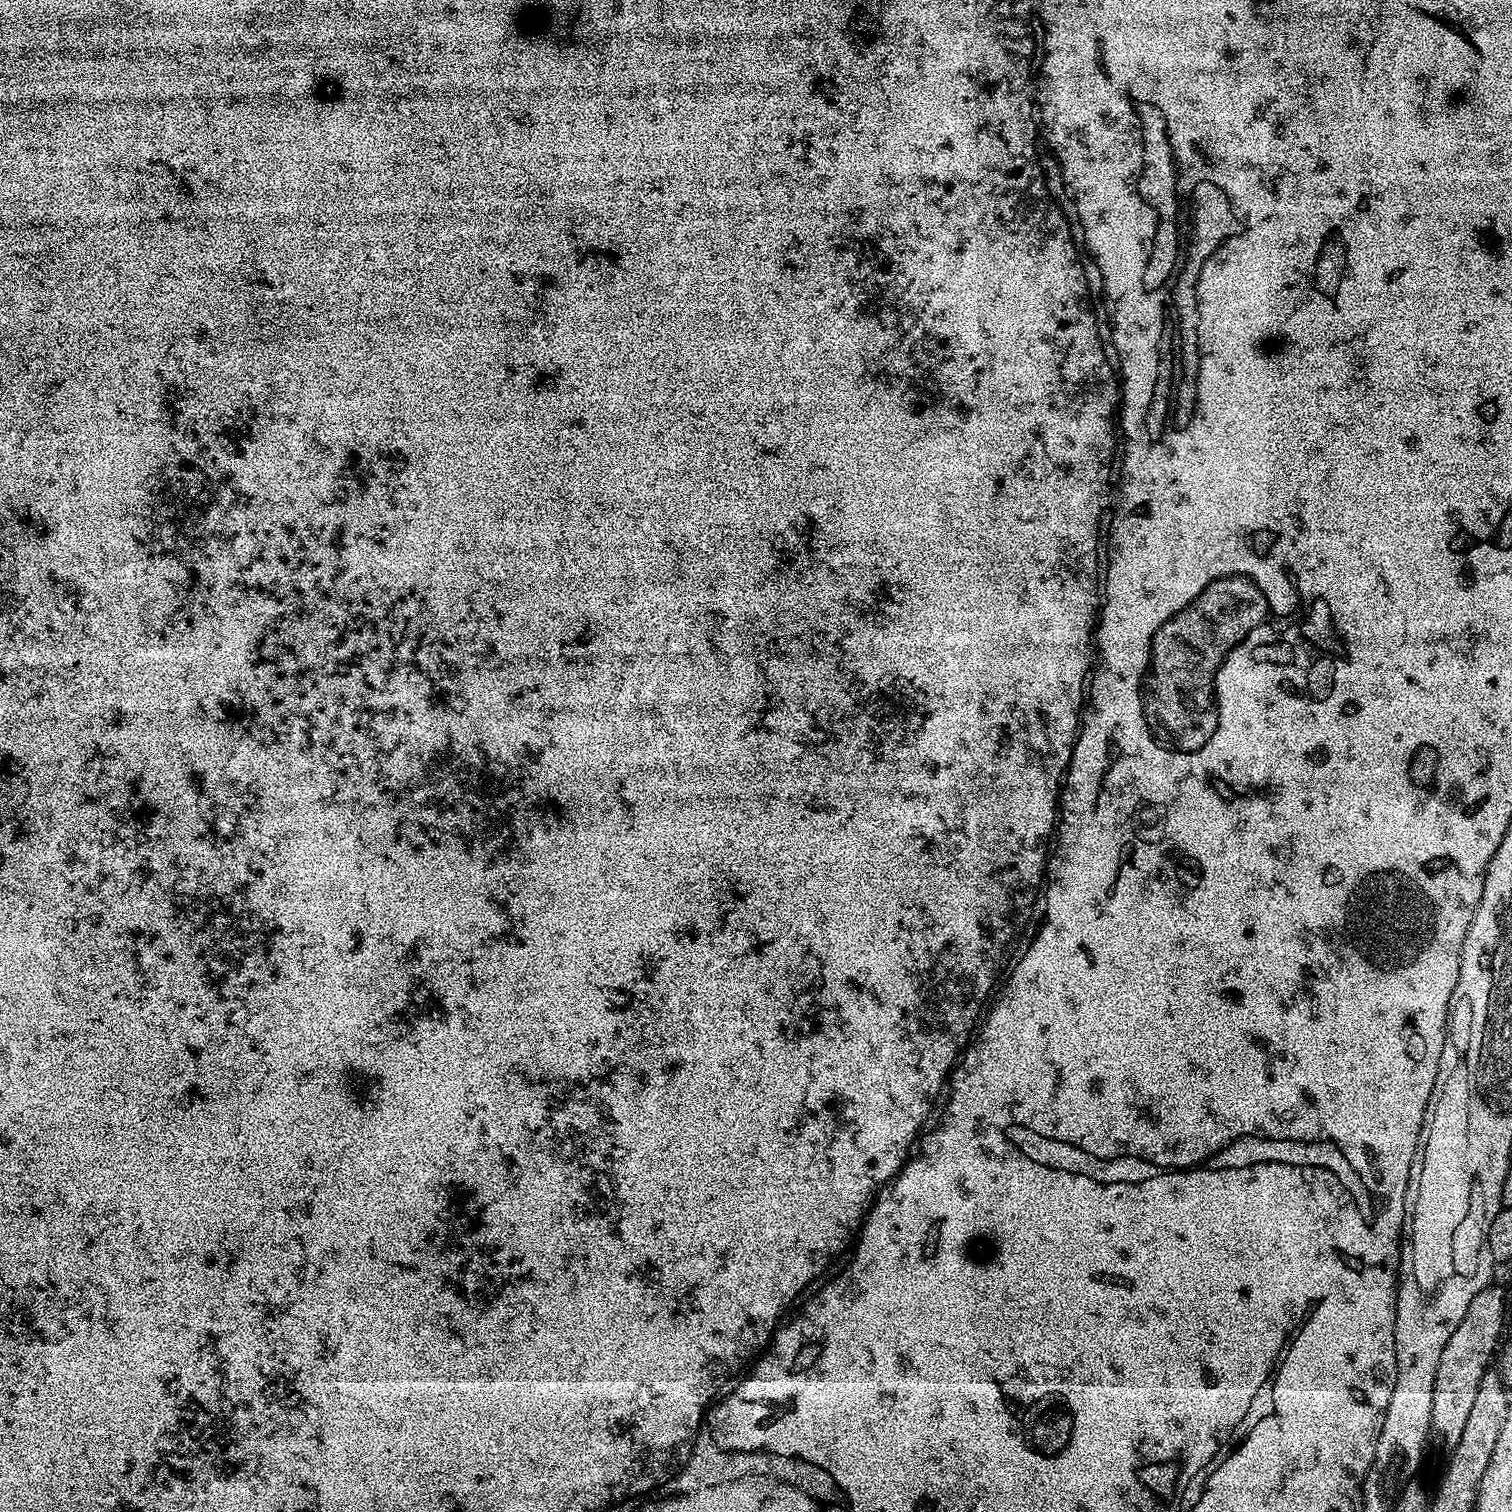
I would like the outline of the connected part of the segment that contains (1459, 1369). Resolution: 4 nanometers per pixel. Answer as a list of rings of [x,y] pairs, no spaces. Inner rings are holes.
[[[1486,1287],[1474,1296],[1474,1302],[1470,1302],[1466,1310],[1466,1318],[1458,1322],[1458,1330],[1450,1334],[1450,1342],[1446,1342],[1442,1358],[1438,1358],[1438,1374],[1434,1374],[1430,1432],[1445,1446],[1456,1444],[1462,1435],[1462,1430],[1466,1427],[1466,1418],[1478,1394],[1478,1386],[1482,1386],[1482,1378],[1490,1371],[1491,1364],[1488,1363],[1491,1360],[1493,1363],[1501,1343],[1500,1335],[1504,1332],[1504,1292],[1496,1287]]]

